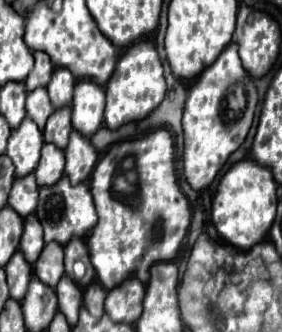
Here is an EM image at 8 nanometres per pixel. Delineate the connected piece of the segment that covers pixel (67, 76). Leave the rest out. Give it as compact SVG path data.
M62 68L54 70L54 74L46 86L48 94L50 94L50 102L54 108L70 106L74 82L76 82L76 78L70 74L70 70L62 70Z

